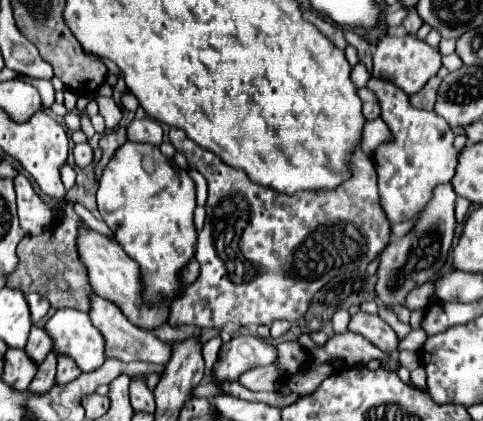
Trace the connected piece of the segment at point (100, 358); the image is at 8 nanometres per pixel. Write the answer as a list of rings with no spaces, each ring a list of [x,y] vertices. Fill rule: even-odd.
[[[71,308],[57,310],[43,328],[53,340],[53,354],[69,356],[81,372],[93,372],[105,362],[103,334],[91,324],[85,312]]]

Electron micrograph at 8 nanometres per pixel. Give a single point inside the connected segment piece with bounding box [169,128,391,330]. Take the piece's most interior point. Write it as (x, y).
(291, 246)

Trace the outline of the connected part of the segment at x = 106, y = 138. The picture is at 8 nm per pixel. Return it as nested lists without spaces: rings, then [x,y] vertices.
[[[121,126],[121,128],[115,128],[113,132],[103,134],[103,138],[99,140],[99,148],[101,148],[103,156],[101,156],[101,160],[95,164],[95,180],[99,180],[103,166],[111,160],[111,156],[115,154],[115,150],[125,144],[125,140],[127,140],[127,130],[125,130],[123,126]]]

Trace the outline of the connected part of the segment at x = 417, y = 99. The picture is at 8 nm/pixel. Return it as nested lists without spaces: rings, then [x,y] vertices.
[[[433,76],[415,96],[409,96],[411,106],[413,106],[413,108],[421,108],[421,110],[433,110],[439,84],[441,84],[441,78],[439,78],[439,76]]]

